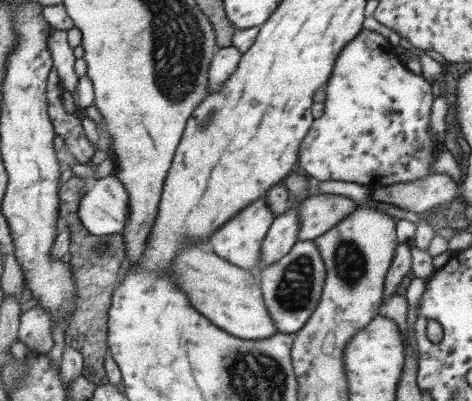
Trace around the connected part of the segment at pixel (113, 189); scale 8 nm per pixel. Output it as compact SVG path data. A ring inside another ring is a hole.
M113 173L89 183L78 215L80 224L93 236L122 234L128 218L128 195Z

